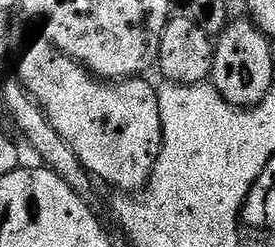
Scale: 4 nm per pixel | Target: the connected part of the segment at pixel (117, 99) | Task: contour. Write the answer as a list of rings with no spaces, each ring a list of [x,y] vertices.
[[[36,38],[36,43],[31,43],[23,51],[23,56],[19,59],[19,72],[17,78],[22,83],[24,89],[37,101],[37,105],[41,105],[41,109],[45,113],[45,117],[49,117],[49,125],[53,125],[53,129],[57,129],[57,133],[61,133],[61,137],[69,144],[69,149],[73,149],[73,153],[77,153],[77,157],[81,161],[81,165],[85,165],[87,172],[96,180],[104,179],[109,186],[115,187],[119,193],[138,193],[146,187],[153,165],[157,165],[157,157],[159,150],[163,144],[163,130],[161,129],[161,109],[159,108],[159,92],[156,84],[146,83],[148,80],[143,77],[133,79],[120,79],[118,81],[104,81],[97,75],[91,74],[87,68],[83,67],[75,59],[70,59],[65,53],[61,53],[53,44],[48,43],[46,39]]]

